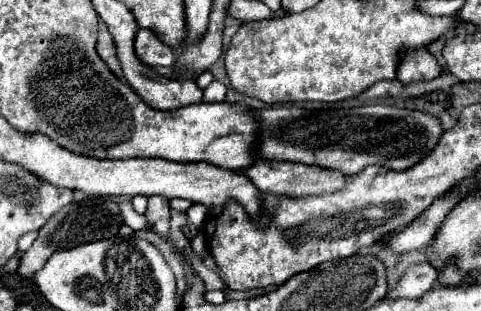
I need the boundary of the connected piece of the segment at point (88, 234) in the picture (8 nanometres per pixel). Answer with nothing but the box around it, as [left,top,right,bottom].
[16,195,124,279]

